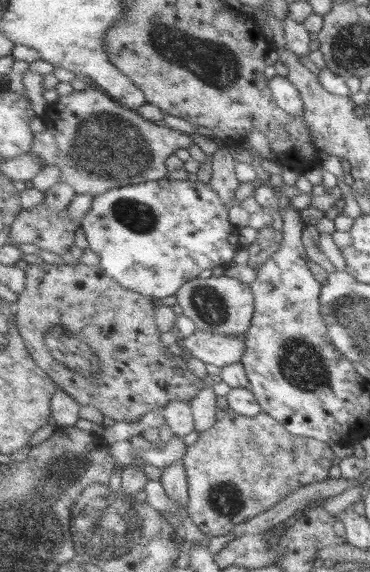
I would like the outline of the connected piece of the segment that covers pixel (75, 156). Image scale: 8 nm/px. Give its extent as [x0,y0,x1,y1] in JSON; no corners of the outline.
[32,88,194,195]

